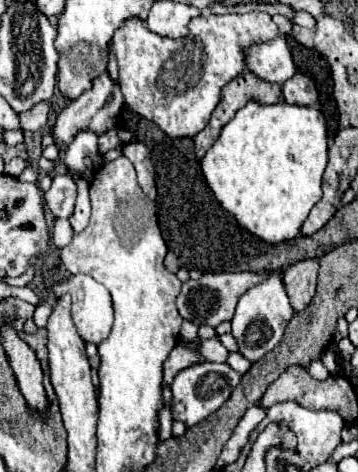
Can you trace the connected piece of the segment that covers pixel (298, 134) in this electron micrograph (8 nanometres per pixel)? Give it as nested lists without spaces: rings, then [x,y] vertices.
[[[250,100],[236,112],[236,116],[222,128],[218,140],[200,160],[202,174],[222,208],[228,210],[250,234],[270,244],[286,242],[300,234],[300,226],[308,212],[322,198],[320,182],[326,164],[328,128],[320,110],[288,102],[260,104],[258,100]]]

